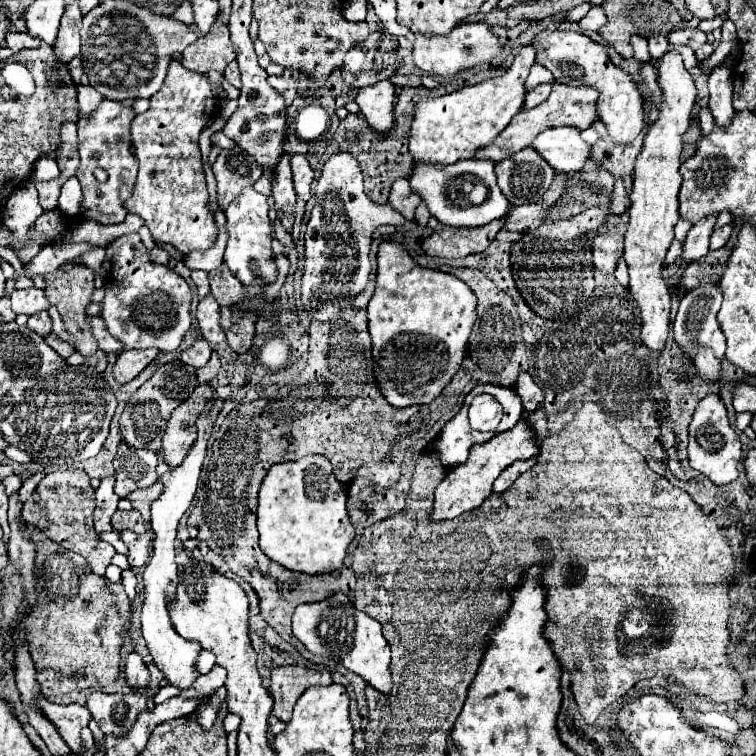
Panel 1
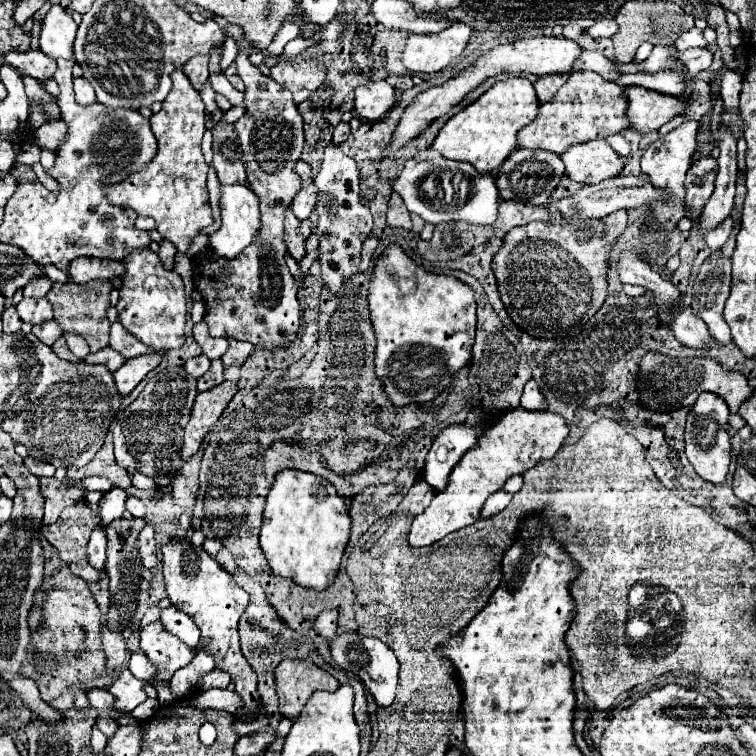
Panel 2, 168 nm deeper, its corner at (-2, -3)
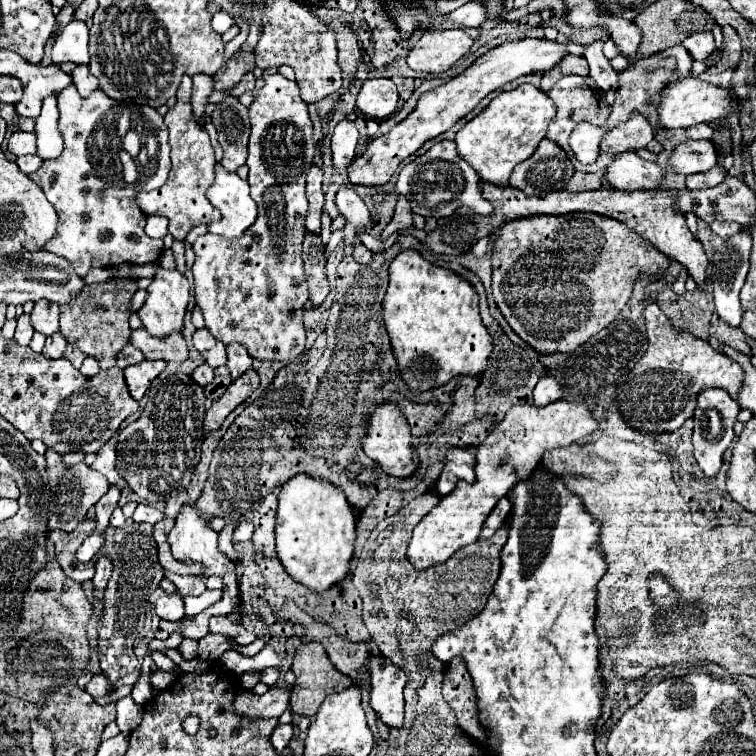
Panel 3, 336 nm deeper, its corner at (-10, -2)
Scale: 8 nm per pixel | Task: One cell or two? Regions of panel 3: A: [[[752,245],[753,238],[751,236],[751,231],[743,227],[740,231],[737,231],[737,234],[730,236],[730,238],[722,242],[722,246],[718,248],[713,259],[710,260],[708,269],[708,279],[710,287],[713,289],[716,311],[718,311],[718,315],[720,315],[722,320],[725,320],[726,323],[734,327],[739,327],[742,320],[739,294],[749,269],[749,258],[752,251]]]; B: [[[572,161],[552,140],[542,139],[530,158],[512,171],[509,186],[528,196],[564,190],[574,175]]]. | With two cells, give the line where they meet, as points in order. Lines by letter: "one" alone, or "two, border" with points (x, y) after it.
A: one
B: one

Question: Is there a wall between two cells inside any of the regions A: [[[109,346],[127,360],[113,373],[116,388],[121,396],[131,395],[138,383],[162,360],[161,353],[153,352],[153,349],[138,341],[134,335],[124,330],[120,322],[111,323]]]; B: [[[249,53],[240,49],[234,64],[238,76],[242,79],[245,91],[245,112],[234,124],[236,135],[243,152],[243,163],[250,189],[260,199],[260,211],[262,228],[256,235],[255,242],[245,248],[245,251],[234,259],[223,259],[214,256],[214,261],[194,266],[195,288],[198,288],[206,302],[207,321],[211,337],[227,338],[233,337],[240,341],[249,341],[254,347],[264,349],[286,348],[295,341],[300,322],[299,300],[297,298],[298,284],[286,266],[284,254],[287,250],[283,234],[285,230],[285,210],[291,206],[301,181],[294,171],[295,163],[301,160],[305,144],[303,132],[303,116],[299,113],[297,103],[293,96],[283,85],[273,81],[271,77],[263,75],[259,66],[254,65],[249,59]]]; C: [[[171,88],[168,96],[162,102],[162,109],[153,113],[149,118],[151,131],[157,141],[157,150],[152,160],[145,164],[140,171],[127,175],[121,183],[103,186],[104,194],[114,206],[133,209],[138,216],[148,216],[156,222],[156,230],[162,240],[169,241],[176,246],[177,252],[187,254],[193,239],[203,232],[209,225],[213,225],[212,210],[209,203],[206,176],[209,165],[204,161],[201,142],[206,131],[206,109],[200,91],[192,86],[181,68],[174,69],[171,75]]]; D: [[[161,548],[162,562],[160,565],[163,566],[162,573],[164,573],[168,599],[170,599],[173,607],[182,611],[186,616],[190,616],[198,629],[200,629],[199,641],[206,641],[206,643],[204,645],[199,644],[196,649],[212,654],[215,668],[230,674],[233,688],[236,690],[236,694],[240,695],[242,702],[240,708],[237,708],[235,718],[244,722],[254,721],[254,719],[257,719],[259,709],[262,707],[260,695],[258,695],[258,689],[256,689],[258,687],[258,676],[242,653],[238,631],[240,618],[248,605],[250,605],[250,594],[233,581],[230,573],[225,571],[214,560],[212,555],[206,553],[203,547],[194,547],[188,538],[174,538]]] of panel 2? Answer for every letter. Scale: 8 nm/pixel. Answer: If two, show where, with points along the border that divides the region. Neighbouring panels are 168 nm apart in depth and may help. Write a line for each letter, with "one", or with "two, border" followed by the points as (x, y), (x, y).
A: two, border (153, 352), (138, 354), (126, 359)
B: one
C: one
D: one

